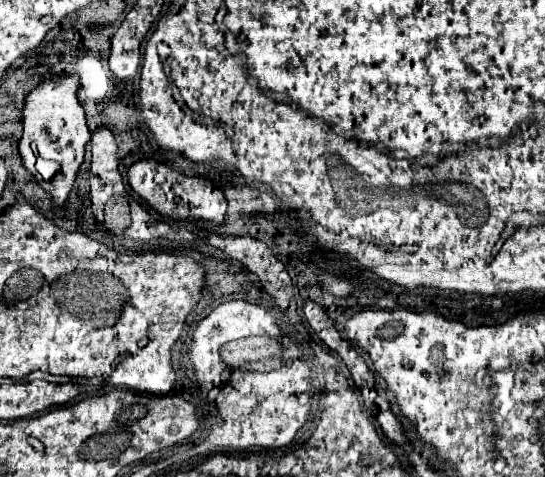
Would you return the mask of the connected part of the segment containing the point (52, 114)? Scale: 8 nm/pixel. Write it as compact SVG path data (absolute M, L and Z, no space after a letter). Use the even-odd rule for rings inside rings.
M52 76L52 78L46 78L26 96L24 116L22 116L24 134L22 134L20 146L18 146L22 162L32 172L32 176L38 180L38 184L60 206L66 202L68 192L72 190L72 184L76 180L76 172L78 172L78 168L82 164L82 158L84 158L84 146L90 140L90 130L86 126L86 114L84 114L84 108L80 106L80 102L78 102L78 90L80 90L78 76ZM32 142L36 142L42 158L58 162L58 170L56 170L52 182L44 182L36 172L36 168L34 168L36 156L30 148Z

